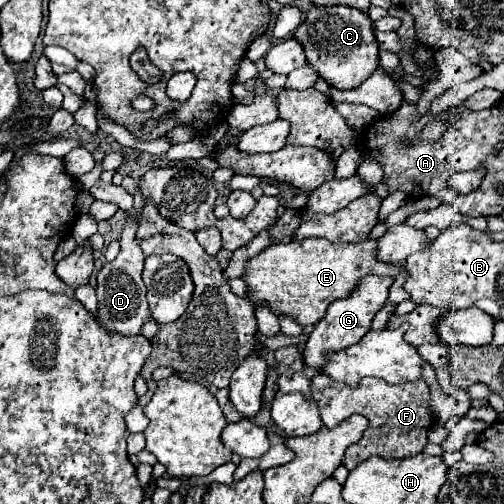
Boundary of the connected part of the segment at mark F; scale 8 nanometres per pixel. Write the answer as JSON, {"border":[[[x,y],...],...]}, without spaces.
{"border":[[[325,376],[319,382],[313,382],[315,402],[321,412],[321,420],[327,428],[337,426],[351,414],[361,414],[369,418],[369,428],[365,430],[361,440],[351,445],[345,453],[343,465],[349,471],[359,466],[369,456],[381,458],[407,458],[417,456],[427,446],[427,430],[433,424],[433,410],[429,406],[429,386],[425,380],[403,382],[397,386],[387,384],[385,380],[371,378],[369,384],[361,382],[357,388],[349,388],[347,384],[335,382]]]}

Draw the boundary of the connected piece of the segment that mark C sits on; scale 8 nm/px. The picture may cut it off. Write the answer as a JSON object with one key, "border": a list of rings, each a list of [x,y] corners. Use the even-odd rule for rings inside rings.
{"border":[[[313,6],[305,20],[293,32],[293,38],[303,46],[307,64],[333,88],[353,90],[369,78],[379,66],[379,44],[375,40],[373,22],[365,12],[351,6]]]}

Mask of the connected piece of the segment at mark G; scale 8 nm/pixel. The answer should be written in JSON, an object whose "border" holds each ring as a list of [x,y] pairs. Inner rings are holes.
{"border":[[[363,276],[359,280],[359,290],[353,290],[349,298],[343,298],[333,301],[328,309],[327,316],[321,318],[315,324],[315,330],[309,334],[309,340],[305,344],[305,366],[309,368],[317,368],[321,370],[321,366],[325,364],[325,354],[327,352],[337,352],[343,350],[351,344],[357,344],[369,330],[371,330],[371,322],[375,318],[375,314],[385,306],[387,296],[389,296],[389,288],[393,284],[391,276]]]}

